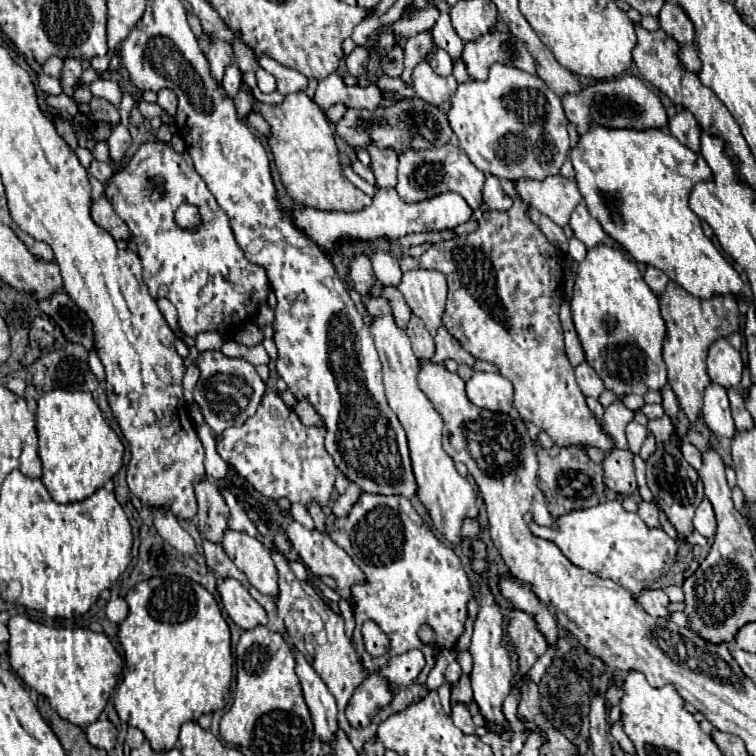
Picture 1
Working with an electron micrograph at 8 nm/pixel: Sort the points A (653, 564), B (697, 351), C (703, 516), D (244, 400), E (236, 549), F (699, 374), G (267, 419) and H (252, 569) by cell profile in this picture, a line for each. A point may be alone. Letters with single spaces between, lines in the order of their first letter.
A
B F
C
D
E H
G

